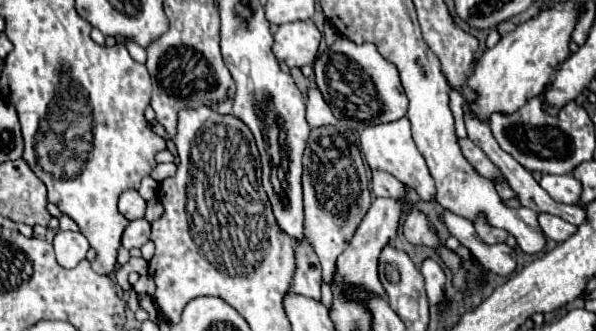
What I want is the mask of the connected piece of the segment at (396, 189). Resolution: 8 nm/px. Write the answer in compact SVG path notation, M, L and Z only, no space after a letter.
M372 171L372 191L378 197L394 197L394 199L404 197L402 183L386 171Z

